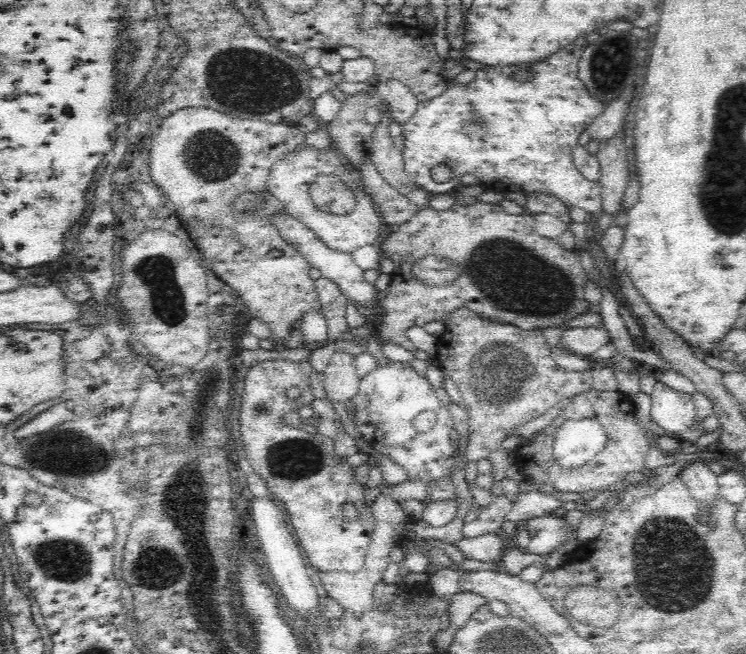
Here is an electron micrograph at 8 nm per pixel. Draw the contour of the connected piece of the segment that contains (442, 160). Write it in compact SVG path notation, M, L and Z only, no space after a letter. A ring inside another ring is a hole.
M570 44L557 50L549 58L532 64L483 66L470 84L450 87L440 96L421 102L412 118L402 127L406 139L403 161L412 182L432 196L453 194L461 187L460 176L473 174L478 178L476 182L482 182L490 186L490 190L501 193L506 190L523 194L526 198L533 193L555 196L567 208L584 210L597 224L604 213L602 185L598 180L584 178L573 163L573 151L578 144L579 135L587 130L606 105L599 98L594 98L578 77L583 50L576 44ZM520 70L532 71L534 78L530 82L513 80L512 74ZM440 164L448 166L452 172L448 182L438 183L432 179L432 168Z

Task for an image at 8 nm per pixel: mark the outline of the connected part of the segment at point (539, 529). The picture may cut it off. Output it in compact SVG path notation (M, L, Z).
M547 515L542 518L532 518L524 522L518 522L518 526L524 526L527 532L536 532L532 541L523 552L536 555L550 553L557 549L566 539L566 522L564 518L554 518Z

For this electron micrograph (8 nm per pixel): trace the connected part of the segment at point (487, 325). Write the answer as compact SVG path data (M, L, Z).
M457 308L454 312L450 313L446 330L440 335L440 339L437 341L437 352L434 360L436 361L436 364L443 369L443 372L455 382L462 397L463 404L469 412L469 443L463 454L463 460L468 461L487 459L492 452L496 452L496 450L502 448L502 442L509 436L512 436L513 430L524 426L527 422L542 416L542 414L546 414L546 412L548 412L552 406L556 406L562 398L575 396L592 389L593 383L591 377L592 373L590 373L590 371L586 371L585 373L568 372L556 364L554 358L551 357L550 346L546 343L546 338L541 330L522 330L512 324L498 325L479 317L475 312L472 312L472 310L468 310L468 308Z

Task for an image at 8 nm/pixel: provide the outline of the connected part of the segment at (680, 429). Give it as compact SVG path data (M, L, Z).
M658 381L651 392L651 419L662 428L662 436L669 436L679 441L681 444L695 445L702 435L708 433L704 429L706 420L696 421L696 407L692 394L676 391Z

